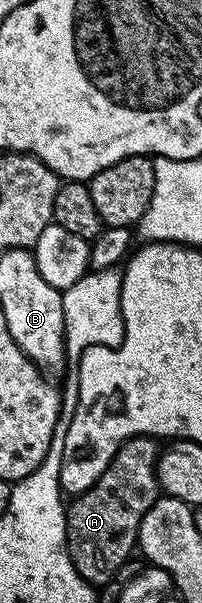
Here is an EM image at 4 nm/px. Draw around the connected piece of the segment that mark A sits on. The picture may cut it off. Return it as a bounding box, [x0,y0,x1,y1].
[66,435,161,583]

